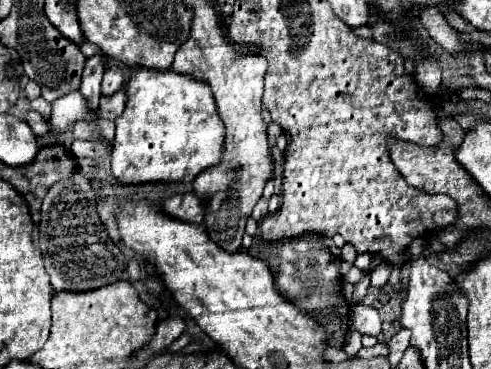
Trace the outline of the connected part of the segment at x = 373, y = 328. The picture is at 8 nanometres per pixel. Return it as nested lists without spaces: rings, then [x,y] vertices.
[[[354,305],[352,307],[352,329],[362,335],[378,335],[382,331],[382,319],[374,307]]]

